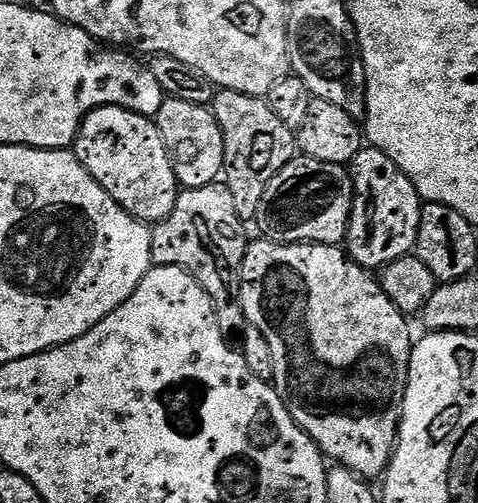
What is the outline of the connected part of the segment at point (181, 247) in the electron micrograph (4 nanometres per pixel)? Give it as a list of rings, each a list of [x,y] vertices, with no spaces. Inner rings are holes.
[[[224,182],[185,188],[166,220],[156,221],[152,229],[153,264],[181,268],[213,299],[213,309],[222,332],[246,331],[243,307],[239,302],[240,267],[243,264],[247,237],[246,225],[235,214],[235,201]]]

